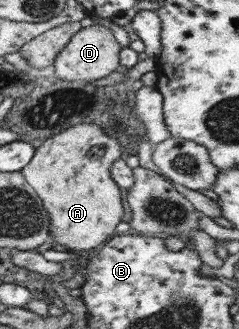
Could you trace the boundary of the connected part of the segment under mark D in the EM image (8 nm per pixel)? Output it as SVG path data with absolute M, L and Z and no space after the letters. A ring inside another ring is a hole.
M99 24L82 28L70 38L70 41L56 56L53 63L54 77L60 77L64 81L97 81L102 79L102 77L114 73L121 64L119 55L122 48L114 38L111 28Z

